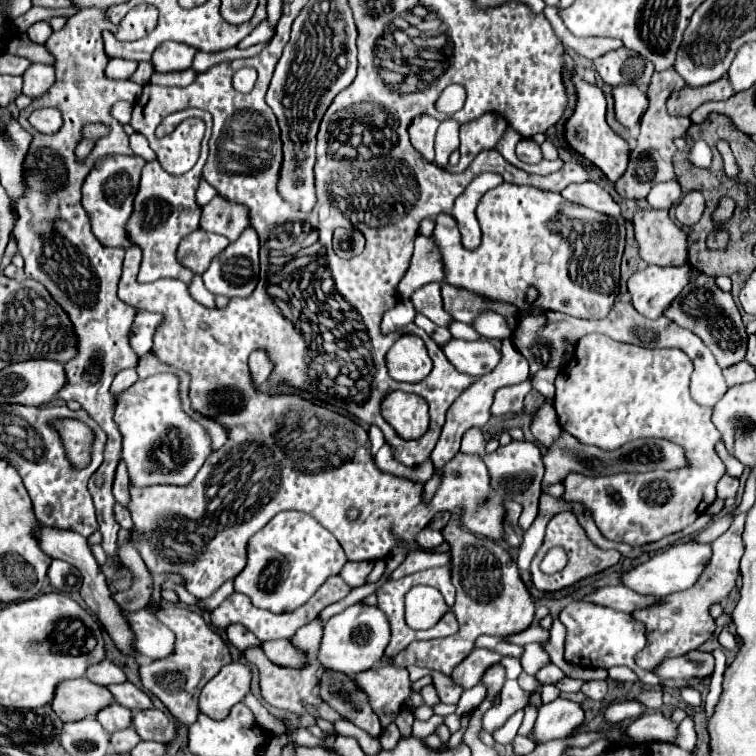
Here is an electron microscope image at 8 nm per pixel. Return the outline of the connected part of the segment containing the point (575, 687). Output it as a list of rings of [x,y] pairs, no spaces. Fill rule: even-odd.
[[[565,677],[563,681],[559,681],[557,683],[557,689],[561,692],[578,692],[581,690],[584,681],[579,679],[572,679],[569,677]]]

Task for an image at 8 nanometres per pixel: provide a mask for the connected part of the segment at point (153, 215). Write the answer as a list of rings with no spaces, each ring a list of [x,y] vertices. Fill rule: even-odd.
[[[183,109],[177,113],[171,113],[159,127],[157,127],[157,137],[165,137],[169,135],[183,119],[196,117],[205,121],[206,131],[201,142],[200,155],[195,167],[181,177],[169,175],[167,171],[163,171],[163,167],[153,161],[147,163],[143,167],[143,175],[141,175],[141,187],[139,193],[135,197],[135,211],[127,223],[127,231],[133,243],[139,243],[142,249],[143,258],[141,261],[137,280],[140,283],[149,283],[161,279],[161,277],[173,277],[173,279],[181,279],[183,283],[191,283],[193,281],[193,271],[181,267],[181,263],[175,259],[175,251],[179,241],[189,235],[191,231],[199,229],[199,219],[201,219],[201,207],[195,201],[195,191],[199,187],[199,181],[202,179],[202,170],[207,161],[209,154],[208,142],[211,137],[213,118],[209,112],[201,112],[199,109]]]

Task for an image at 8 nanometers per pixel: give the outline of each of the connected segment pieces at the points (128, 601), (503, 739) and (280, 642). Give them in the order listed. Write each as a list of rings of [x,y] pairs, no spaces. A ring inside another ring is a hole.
[[[119,547],[119,555],[123,563],[133,571],[135,581],[129,591],[113,593],[113,599],[123,611],[139,611],[147,607],[151,597],[151,573],[135,547]]]
[[[517,711],[515,715],[511,715],[511,717],[507,719],[507,723],[505,723],[499,731],[495,731],[495,733],[493,733],[495,741],[497,741],[497,743],[501,743],[501,745],[509,745],[509,743],[515,739],[515,735],[517,735],[517,729],[519,729],[521,721],[523,721],[523,711]]]
[[[275,639],[275,641],[267,641],[263,643],[263,649],[267,653],[267,657],[273,663],[279,663],[283,667],[295,667],[295,665],[303,665],[305,659],[301,653],[295,653],[295,647],[287,641],[287,639]]]

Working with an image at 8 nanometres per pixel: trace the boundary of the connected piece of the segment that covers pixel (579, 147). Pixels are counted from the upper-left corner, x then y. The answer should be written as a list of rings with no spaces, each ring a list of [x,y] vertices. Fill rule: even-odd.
[[[573,77],[573,83],[577,87],[579,101],[577,101],[577,109],[575,109],[573,117],[567,121],[567,141],[571,143],[571,147],[577,153],[581,153],[585,159],[602,170],[611,183],[615,183],[625,173],[625,169],[627,169],[629,145],[605,121],[607,101],[605,101],[603,91],[597,85],[591,85],[591,83],[583,81],[581,77]]]

